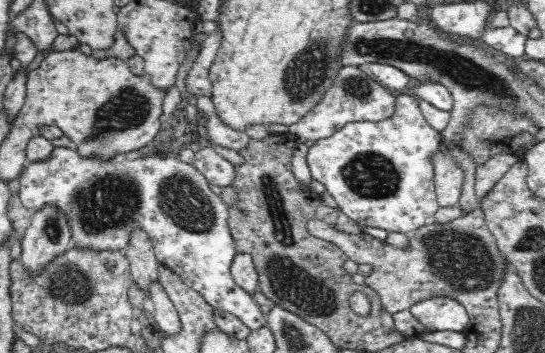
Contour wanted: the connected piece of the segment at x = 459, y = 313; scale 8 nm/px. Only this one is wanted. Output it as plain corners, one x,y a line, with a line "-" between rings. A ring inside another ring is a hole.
428,298
409,308
421,326
430,331
461,332
469,323
467,310
451,298

